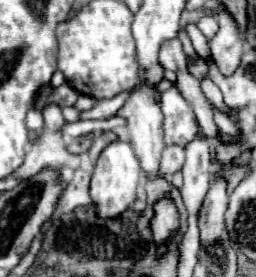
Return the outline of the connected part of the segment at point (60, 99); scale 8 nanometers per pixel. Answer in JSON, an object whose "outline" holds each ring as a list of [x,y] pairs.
{"outline":[[[68,83],[60,85],[58,89],[44,87],[42,97],[36,101],[36,109],[42,109],[42,107],[48,105],[48,103],[58,103],[60,107],[66,107],[66,105],[74,105],[76,99],[78,99],[78,93],[76,93],[76,89],[72,89]]]}

